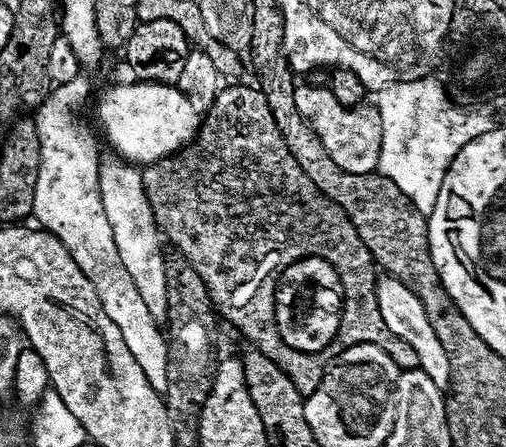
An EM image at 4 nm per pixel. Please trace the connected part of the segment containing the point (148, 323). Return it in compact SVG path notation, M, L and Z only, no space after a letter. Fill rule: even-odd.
M86 76L65 80L52 85L47 99L34 111L35 127L41 144L41 164L37 172L37 188L33 196L31 213L34 221L39 221L36 223L42 229L51 231L63 241L63 246L71 253L72 260L81 268L81 272L85 272L85 276L93 284L101 300L101 308L105 308L105 316L109 316L109 320L115 318L113 324L121 328L121 336L129 352L133 352L137 364L141 364L141 372L145 372L151 387L163 392L169 385L169 342L164 331L163 334L159 331L160 323L151 315L149 308L145 308L145 300L141 300L141 292L137 292L137 284L133 284L133 276L129 276L129 272L125 272L125 264L121 264L121 256L113 240L113 228L101 204L101 192L99 191L101 155L95 147L94 136L79 123L79 118L75 115L75 110L82 108L83 101L90 94L91 82Z

